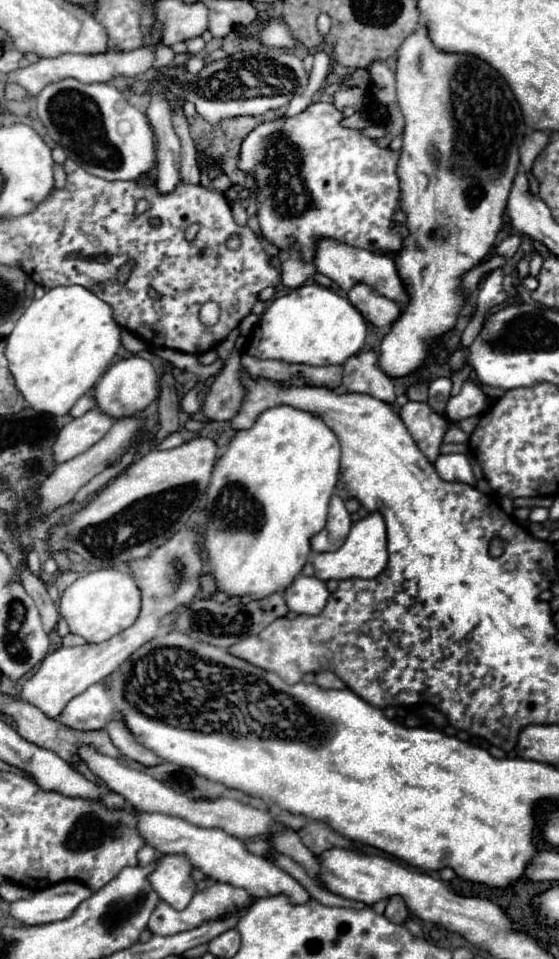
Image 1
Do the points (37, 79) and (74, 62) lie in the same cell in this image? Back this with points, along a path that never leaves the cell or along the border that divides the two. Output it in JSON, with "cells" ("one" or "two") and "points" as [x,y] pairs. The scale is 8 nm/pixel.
{"cells":"one","points":[[55,71]]}

